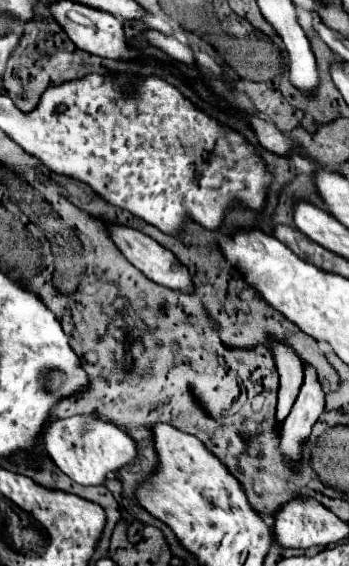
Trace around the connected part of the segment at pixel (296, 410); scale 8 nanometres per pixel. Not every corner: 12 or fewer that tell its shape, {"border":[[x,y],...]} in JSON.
{"border":[[306,365],[304,385],[280,431],[282,453],[300,445],[324,411],[326,393]]}

